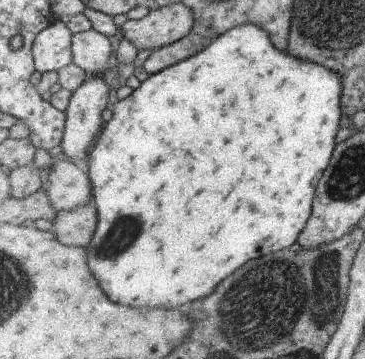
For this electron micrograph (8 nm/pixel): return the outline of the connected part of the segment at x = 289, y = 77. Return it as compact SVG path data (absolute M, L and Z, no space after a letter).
M254 24L240 25L210 42L210 50L206 49L206 52L198 53L196 57L152 75L128 98L120 100L113 110L112 120L104 126L89 162L85 165L93 182L93 194L99 212L96 234L86 247L89 262L92 264L90 270L102 282L102 290L118 304L138 308L184 308L186 304L212 296L216 288L228 276L246 266L248 260L260 260L268 254L294 246L296 242L300 242L301 234L313 217L318 187L333 161L333 154L338 146L336 142L342 122L342 99L347 82L343 75L322 65L298 60L278 50L272 44L270 34Z

